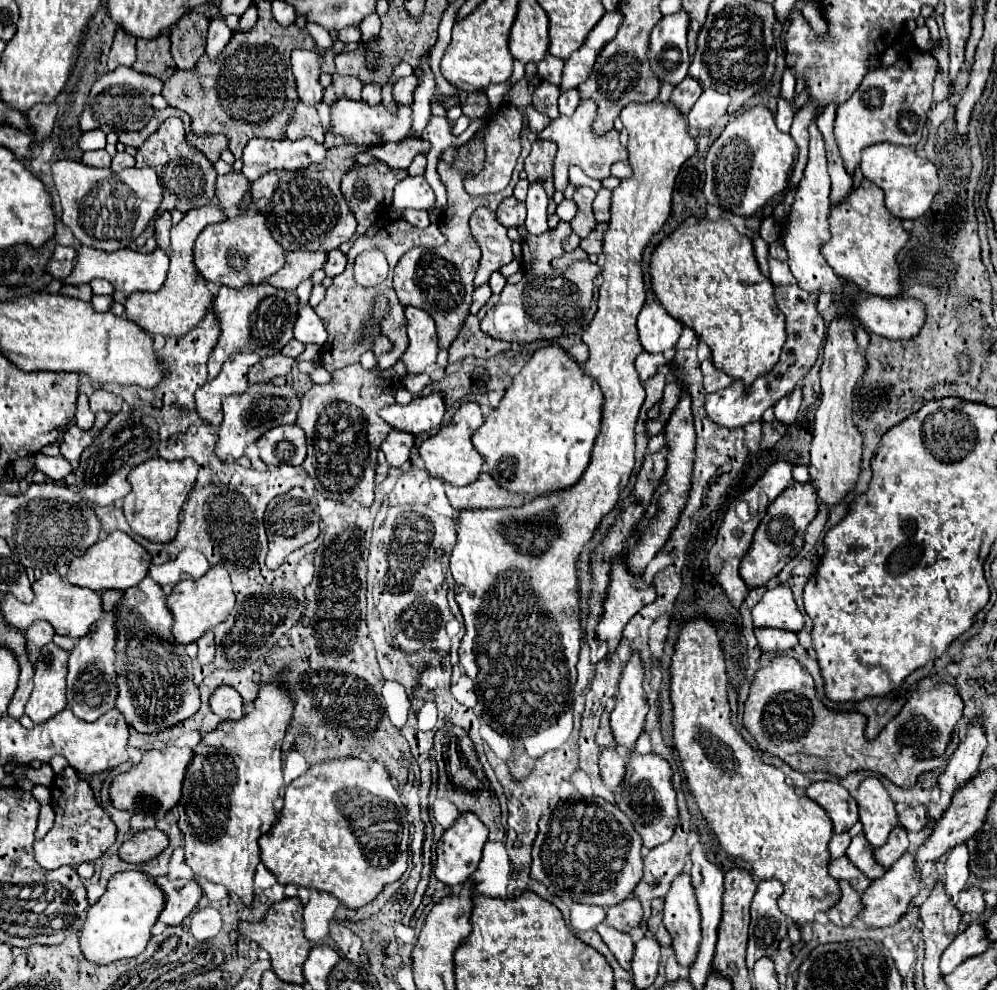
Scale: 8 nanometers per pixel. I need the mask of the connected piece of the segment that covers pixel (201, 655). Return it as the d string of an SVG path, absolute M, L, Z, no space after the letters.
M206 632L198 642L198 662L208 664L214 660L214 634Z

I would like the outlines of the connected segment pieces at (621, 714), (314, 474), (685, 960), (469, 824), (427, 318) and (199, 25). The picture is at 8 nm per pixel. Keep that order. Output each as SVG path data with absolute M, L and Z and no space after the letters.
M632 652L628 664L622 670L616 694L616 708L610 714L610 728L616 742L632 750L636 738L644 730L646 714L648 696L644 692L644 664L640 654Z
M356 362L356 364L350 364L350 366L346 366L346 368L340 368L340 370L332 372L332 380L330 380L330 382L326 382L326 384L312 384L312 388L302 396L302 406L300 406L296 424L306 432L308 456L306 456L306 460L304 460L304 470L306 470L308 476L314 480L314 486L316 486L316 490L318 490L320 494L324 494L326 498L338 500L338 502L358 502L358 504L362 504L362 506L370 506L370 504L372 504L372 500L374 500L374 464L376 464L376 452L378 452L380 444L386 440L388 432L392 430L390 424L386 424L386 422L378 416L378 410L396 402L396 400L394 400L394 390L396 390L396 386L394 386L392 380L382 378L376 370L366 370L366 368L360 366L360 362Z
M682 874L674 880L664 902L664 926L672 936L672 948L680 966L690 968L700 950L702 928L694 888L688 874Z
M472 812L460 814L460 818L454 822L454 826L450 826L442 834L442 838L436 846L436 868L434 868L436 878L440 882L444 882L446 886L464 884L474 874L474 870L478 868L486 838L488 838L488 828L480 822L480 818L476 814L472 814Z
M414 306L406 308L406 320L408 320L410 344L402 360L408 372L420 374L436 364L436 354L440 350L436 336L436 322L430 314L426 314L426 310Z
M190 12L172 28L172 58L180 70L192 70L206 46L208 18L204 14Z

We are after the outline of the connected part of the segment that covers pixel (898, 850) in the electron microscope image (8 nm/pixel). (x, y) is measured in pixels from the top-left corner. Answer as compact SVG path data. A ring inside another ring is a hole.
M900 824L890 832L890 838L884 846L874 850L876 860L886 866L886 870L908 850L908 838L906 838L906 828L902 828Z

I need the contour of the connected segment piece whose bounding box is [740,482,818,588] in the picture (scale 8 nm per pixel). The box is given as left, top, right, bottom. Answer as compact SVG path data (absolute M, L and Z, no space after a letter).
M810 482L790 484L790 488L786 488L786 492L782 492L782 496L774 500L774 504L770 504L766 516L756 528L752 546L740 564L740 576L750 588L768 584L802 550L806 526L814 520L816 512L818 512L818 498Z

